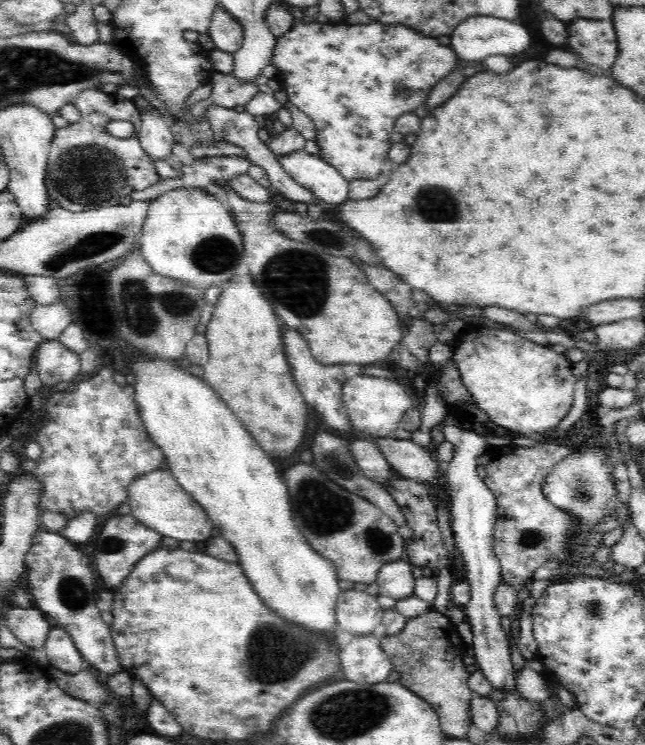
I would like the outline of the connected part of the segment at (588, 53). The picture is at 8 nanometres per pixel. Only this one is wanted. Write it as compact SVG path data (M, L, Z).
M576 18L566 28L568 48L575 49L576 54L580 54L588 64L604 70L614 66L619 46L611 19Z

